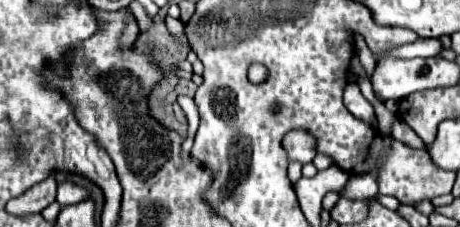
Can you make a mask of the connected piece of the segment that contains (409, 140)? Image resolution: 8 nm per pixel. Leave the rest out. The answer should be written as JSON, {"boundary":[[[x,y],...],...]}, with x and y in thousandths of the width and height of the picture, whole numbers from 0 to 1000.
{"boundary":[[[861,524],[861,542],[857,542],[852,604],[865,612],[865,621],[874,621],[874,630],[883,630],[883,639],[891,639],[891,648],[904,648],[904,656],[922,648],[922,621],[878,533],[870,533],[870,524]]]}

